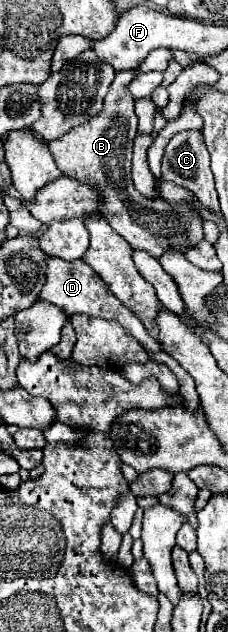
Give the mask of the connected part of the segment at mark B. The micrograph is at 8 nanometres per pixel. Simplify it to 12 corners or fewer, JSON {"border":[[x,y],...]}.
{"border":[[135,70],[115,72],[103,110],[49,142],[63,174],[105,192],[99,212],[161,258],[203,240],[187,202],[131,180]]}

